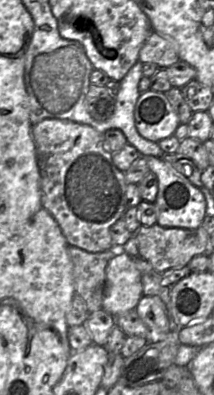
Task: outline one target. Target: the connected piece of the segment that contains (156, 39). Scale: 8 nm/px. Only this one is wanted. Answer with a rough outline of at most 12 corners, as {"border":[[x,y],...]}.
{"border":[[152,31],[139,62],[168,68],[180,60],[175,44]]}

